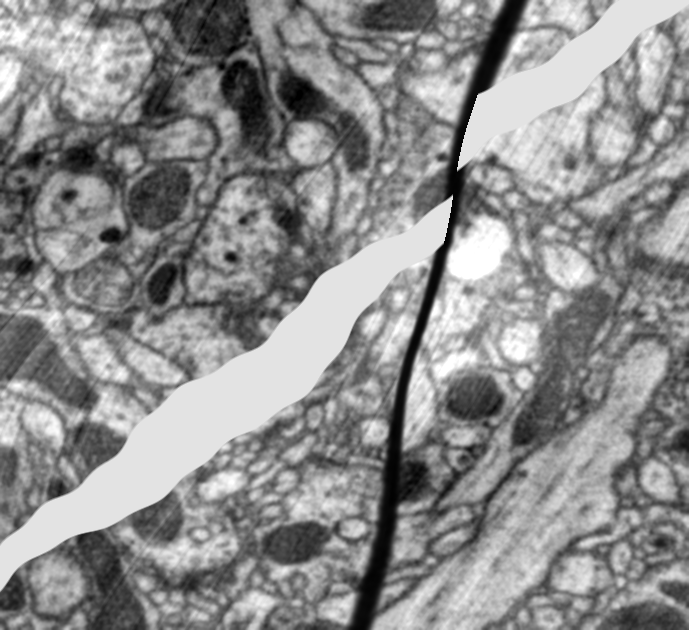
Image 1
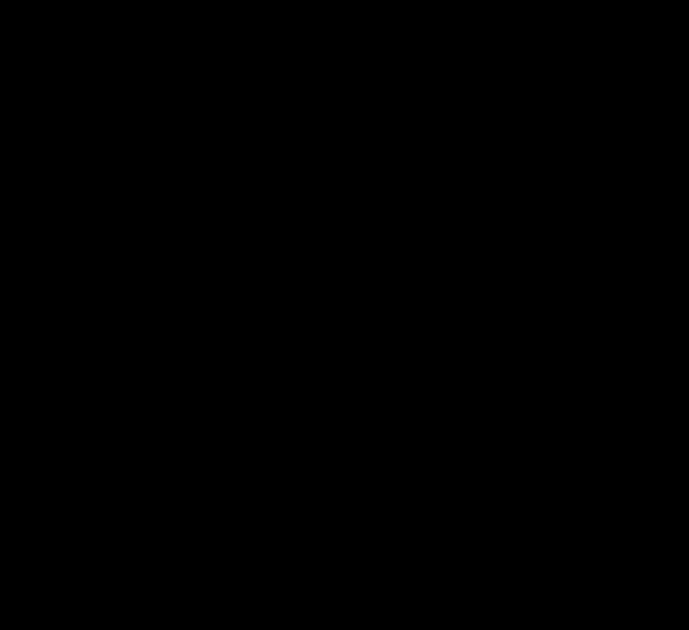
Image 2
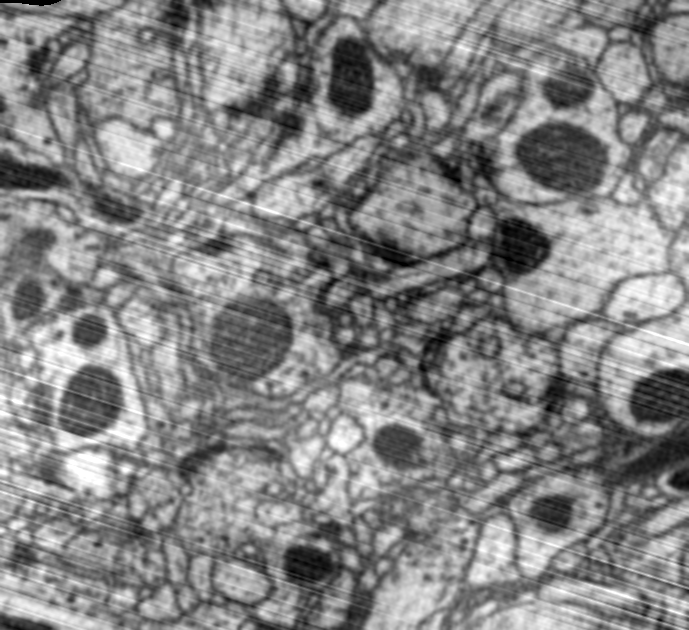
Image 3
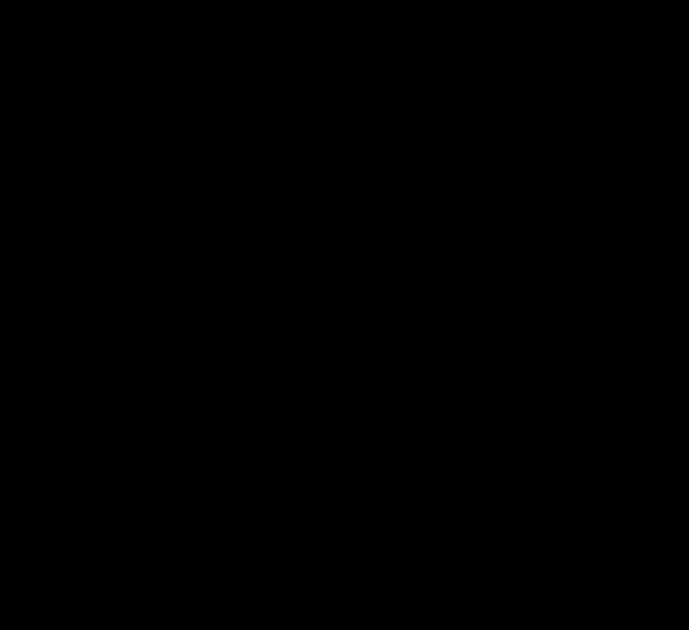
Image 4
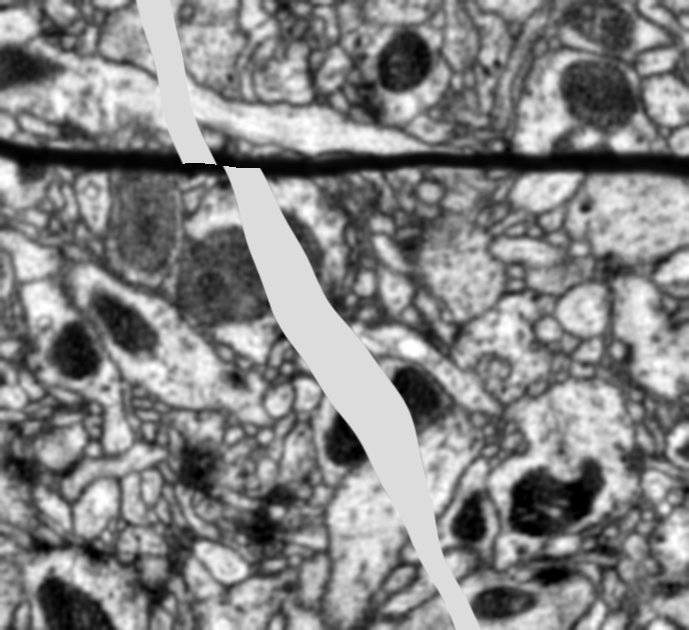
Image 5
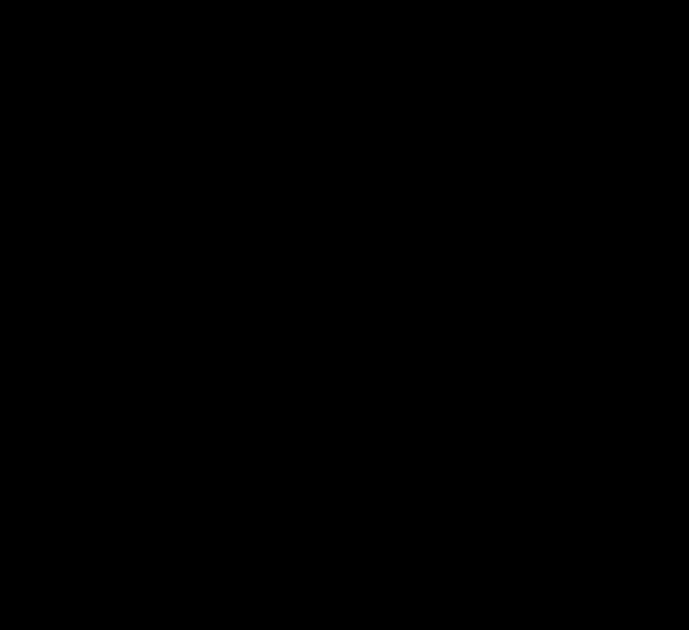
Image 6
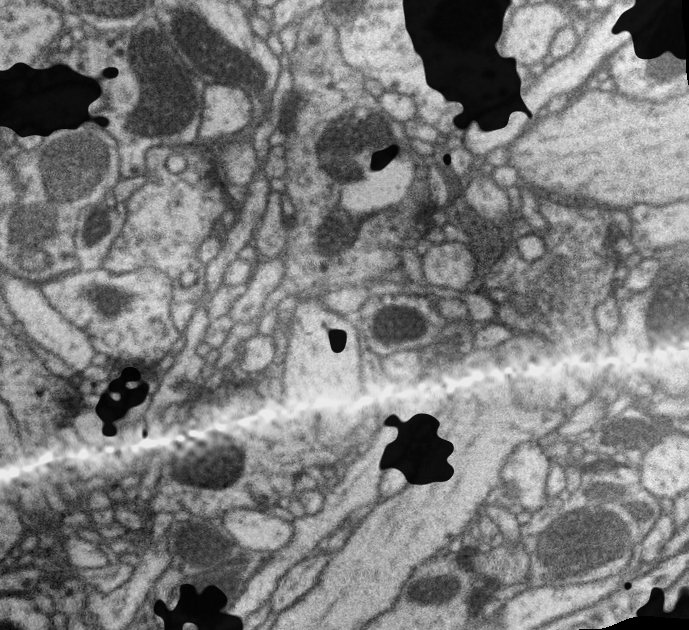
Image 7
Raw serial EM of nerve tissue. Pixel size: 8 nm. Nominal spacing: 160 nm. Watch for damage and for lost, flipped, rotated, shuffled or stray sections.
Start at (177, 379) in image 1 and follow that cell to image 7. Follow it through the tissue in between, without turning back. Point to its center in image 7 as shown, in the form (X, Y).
(45, 325)

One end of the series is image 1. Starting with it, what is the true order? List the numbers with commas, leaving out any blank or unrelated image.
1, 7, 5, 3

